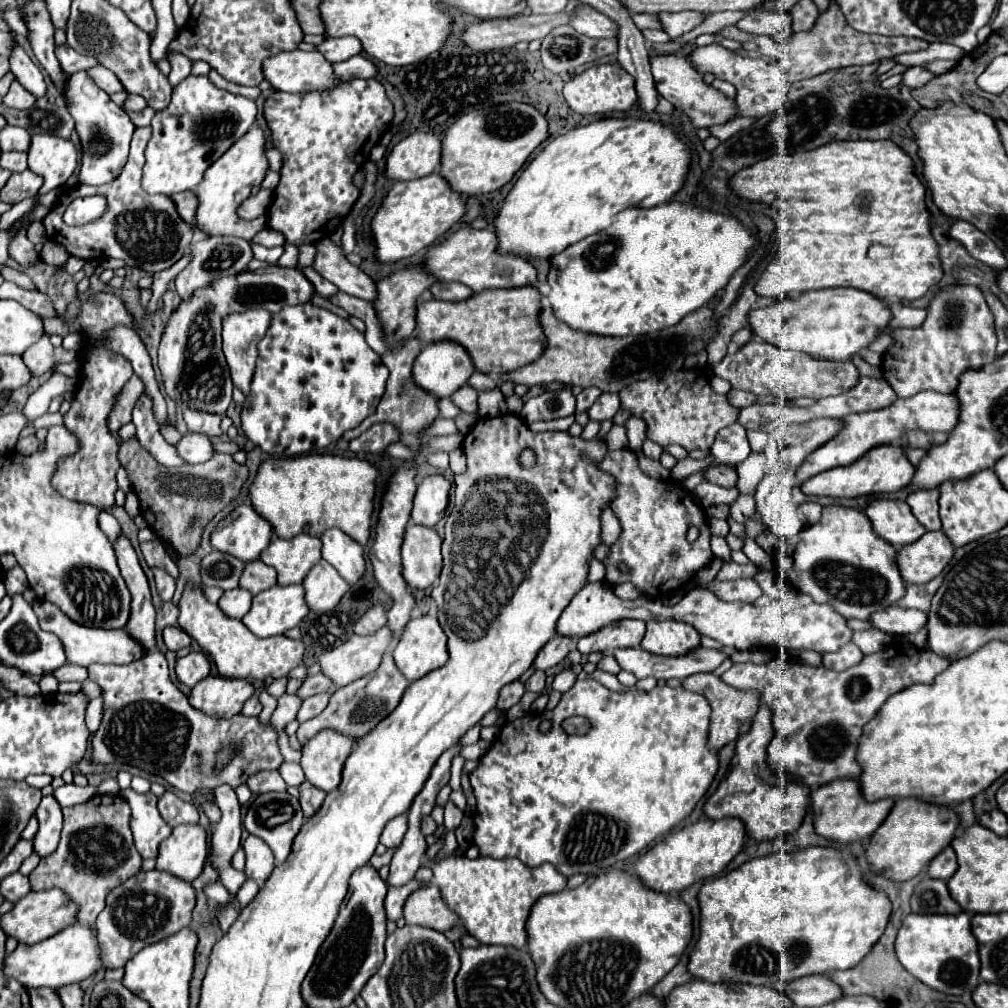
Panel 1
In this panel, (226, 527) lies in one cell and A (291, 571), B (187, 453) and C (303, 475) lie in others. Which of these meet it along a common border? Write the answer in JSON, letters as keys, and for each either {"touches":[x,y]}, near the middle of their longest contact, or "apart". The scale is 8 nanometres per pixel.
{"A":{"touches":[267,547]},"B":"apart","C":{"touches":[263,517]}}

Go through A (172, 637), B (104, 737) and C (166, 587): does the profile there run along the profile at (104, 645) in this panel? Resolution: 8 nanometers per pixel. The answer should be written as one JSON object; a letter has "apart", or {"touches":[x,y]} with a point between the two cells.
{"A":"apart","B":{"touches":[116,664]},"C":"apart"}

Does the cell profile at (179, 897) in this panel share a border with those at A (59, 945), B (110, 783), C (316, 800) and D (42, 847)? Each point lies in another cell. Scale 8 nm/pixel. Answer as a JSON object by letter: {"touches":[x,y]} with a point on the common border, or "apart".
{"A":{"touches":[99,947]},"B":"apart","C":"apart","D":"apart"}

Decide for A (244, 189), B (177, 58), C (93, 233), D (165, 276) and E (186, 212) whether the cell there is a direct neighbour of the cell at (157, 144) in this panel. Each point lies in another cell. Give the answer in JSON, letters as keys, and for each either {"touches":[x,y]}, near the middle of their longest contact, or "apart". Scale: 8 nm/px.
{"A":{"touches":[221,155]},"B":{"touches":[181,79]},"C":{"touches":[143,167]},"D":"apart","E":{"touches":[181,191]}}

